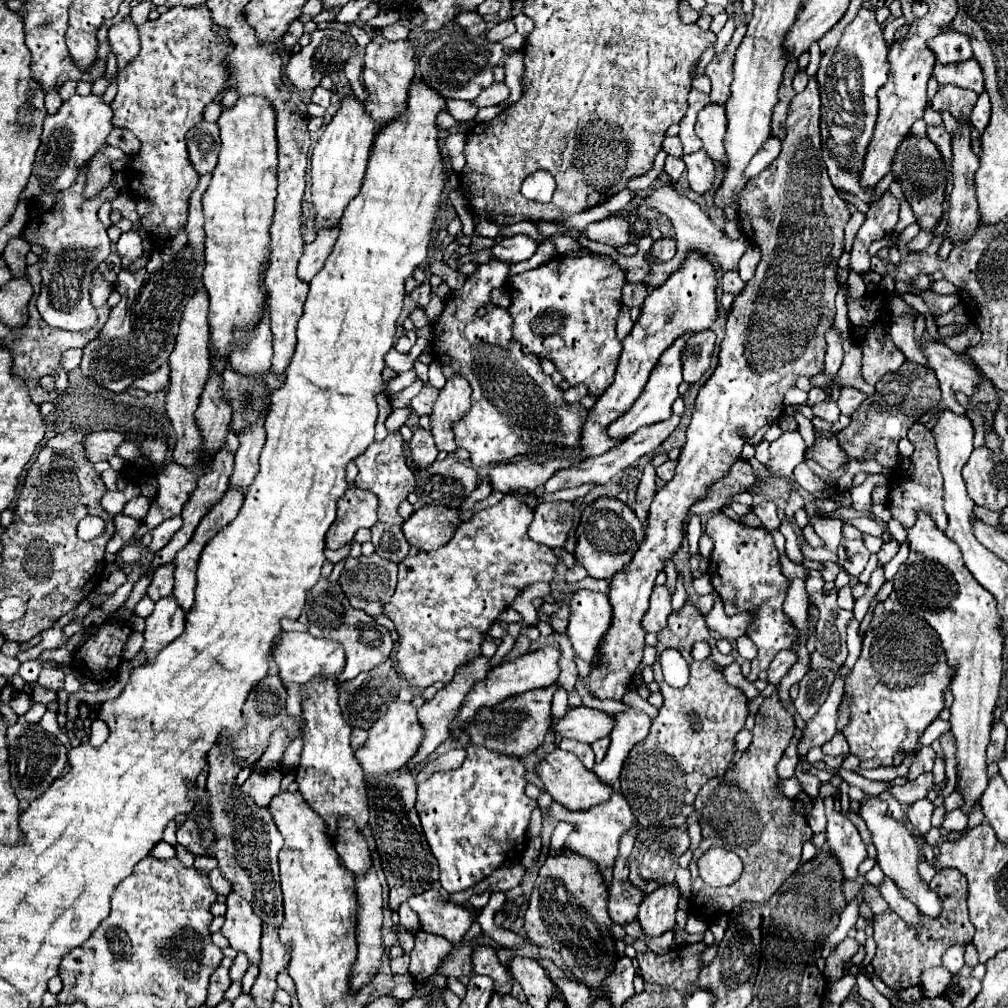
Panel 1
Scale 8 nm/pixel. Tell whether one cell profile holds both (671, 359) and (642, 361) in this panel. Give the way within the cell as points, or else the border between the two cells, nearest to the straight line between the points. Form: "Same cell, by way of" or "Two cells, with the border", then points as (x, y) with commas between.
Two cells, with the border (637, 401), (663, 352), (668, 350), (671, 344), (683, 334), (687, 332), (696, 333)

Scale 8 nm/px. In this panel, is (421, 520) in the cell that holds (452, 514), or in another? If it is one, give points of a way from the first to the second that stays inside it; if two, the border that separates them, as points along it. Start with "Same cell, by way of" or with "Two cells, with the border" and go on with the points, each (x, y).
Same cell, by way of (436, 511)

